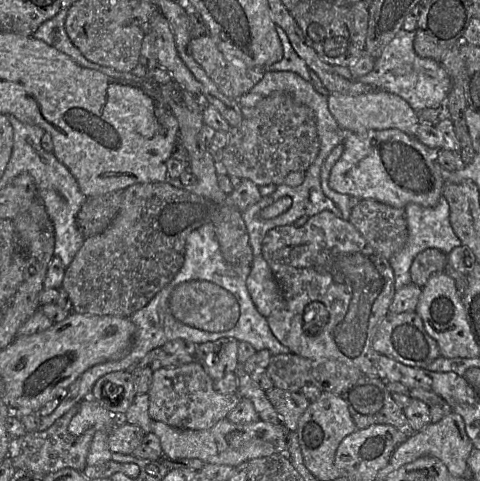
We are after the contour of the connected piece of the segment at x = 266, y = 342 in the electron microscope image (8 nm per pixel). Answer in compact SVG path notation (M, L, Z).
M207 223L192 231L186 239L185 262L173 280L162 288L151 301L129 318L135 325L135 333L129 351L118 360L108 360L84 371L65 391L56 409L42 417L37 431L51 427L68 410L90 397L92 388L101 376L128 369L152 349L166 342L185 339L195 344L216 341L223 337L250 343L257 351L268 349L273 355L291 351L272 333L267 318L257 310L248 292L246 280L250 265L228 263L220 250L214 224Z

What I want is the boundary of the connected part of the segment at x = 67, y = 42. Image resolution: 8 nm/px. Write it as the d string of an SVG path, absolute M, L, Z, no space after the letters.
M61 7L52 18L43 22L33 36L70 56L79 65L100 71L100 65L88 60L73 44L65 30L67 9Z

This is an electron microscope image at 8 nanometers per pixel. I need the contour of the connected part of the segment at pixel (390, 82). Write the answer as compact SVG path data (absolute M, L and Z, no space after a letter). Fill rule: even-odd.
M399 30L381 55L375 59L373 69L354 80L400 96L415 112L426 108L443 108L444 110L452 80L440 62L417 55L413 46L414 39L415 31Z

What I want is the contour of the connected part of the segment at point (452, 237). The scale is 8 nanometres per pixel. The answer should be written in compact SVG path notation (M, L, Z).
M443 195L433 207L423 207L414 203L408 204L405 207L405 214L408 227L407 242L399 252L389 259L394 273L396 290L411 283L410 267L417 254L428 248L436 248L444 254L449 254L454 248L462 245L450 224L449 206Z

